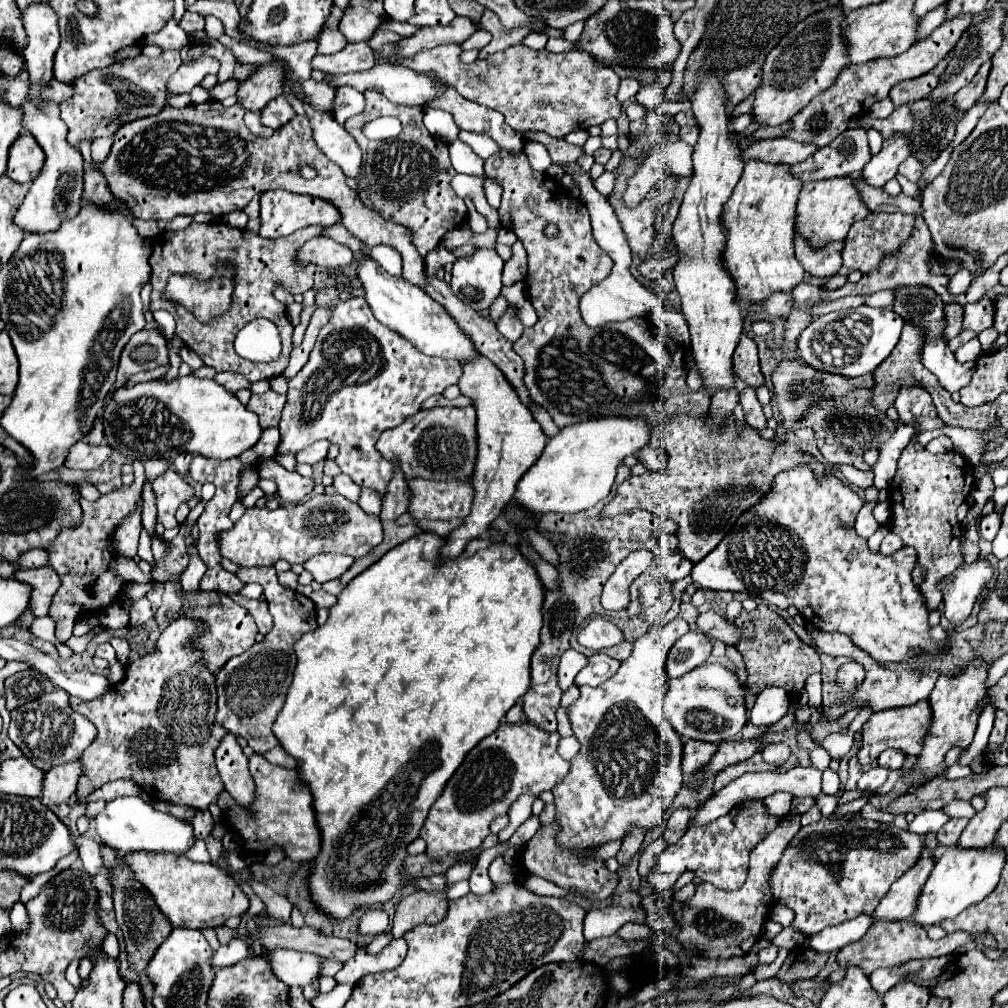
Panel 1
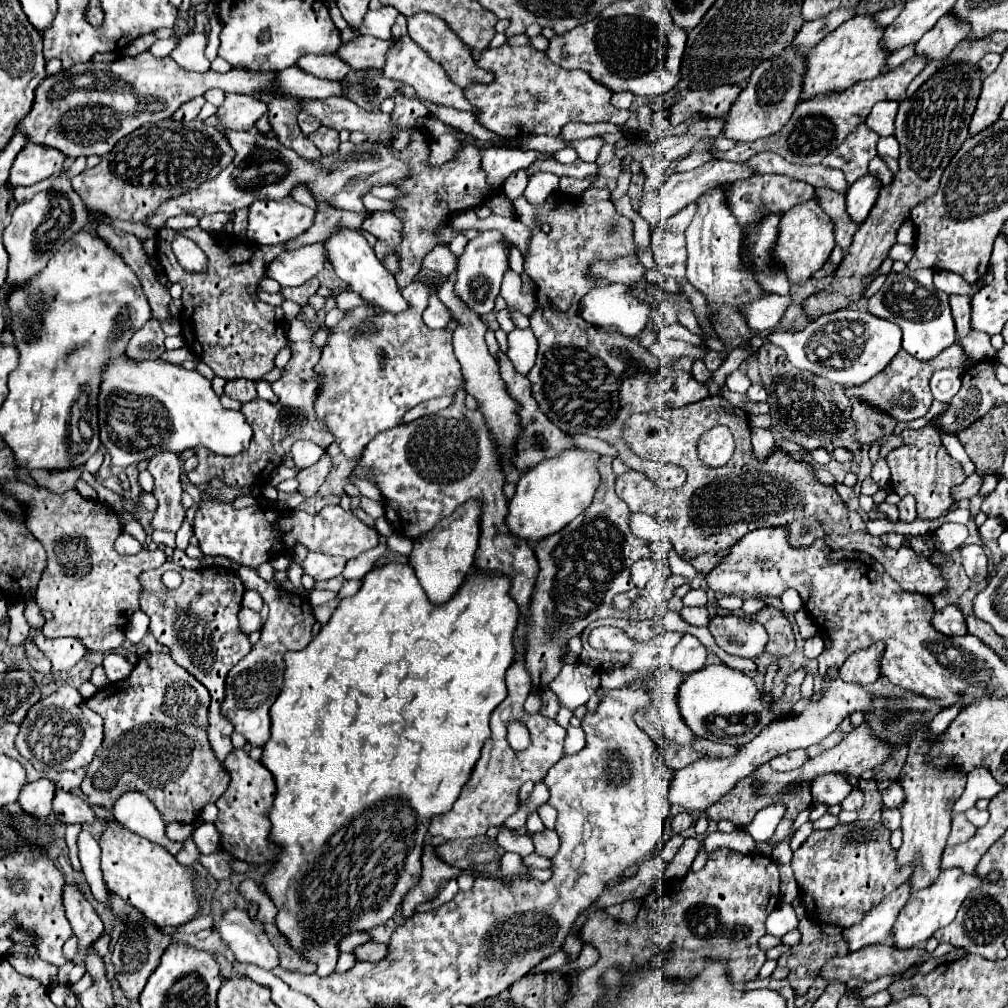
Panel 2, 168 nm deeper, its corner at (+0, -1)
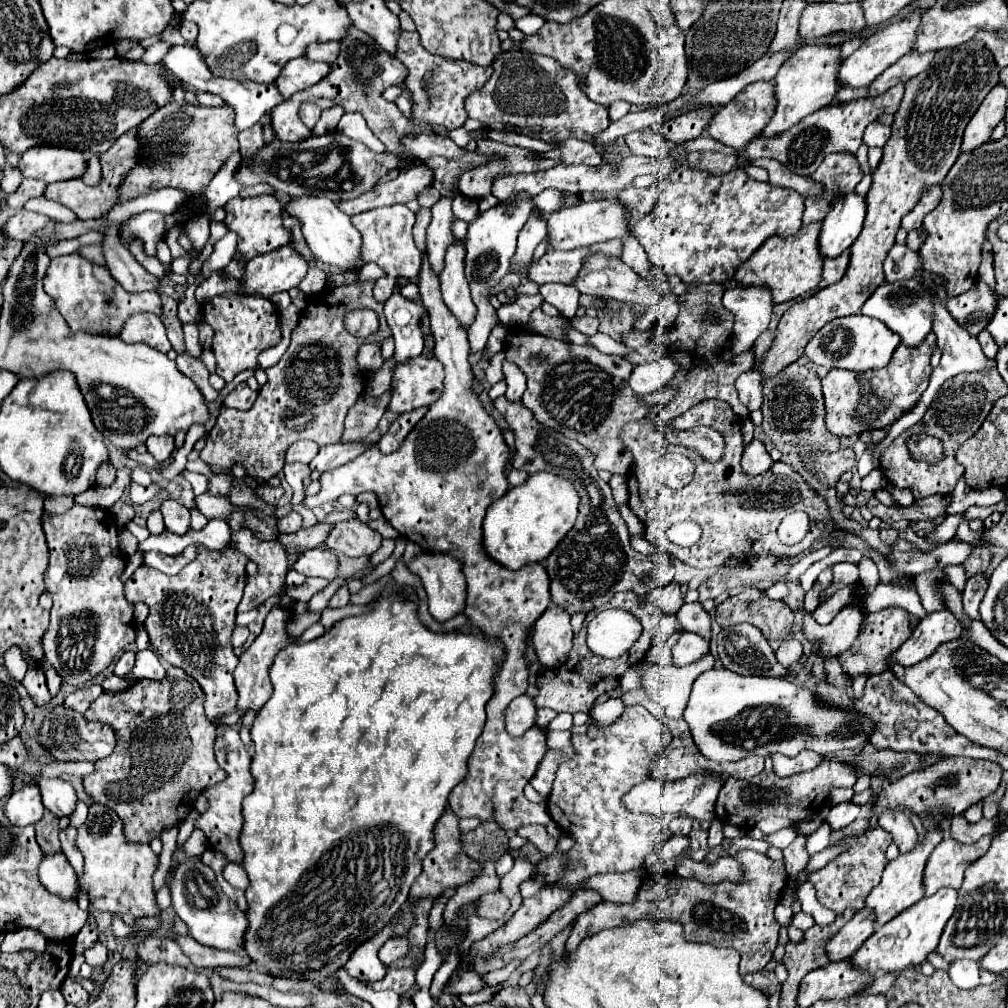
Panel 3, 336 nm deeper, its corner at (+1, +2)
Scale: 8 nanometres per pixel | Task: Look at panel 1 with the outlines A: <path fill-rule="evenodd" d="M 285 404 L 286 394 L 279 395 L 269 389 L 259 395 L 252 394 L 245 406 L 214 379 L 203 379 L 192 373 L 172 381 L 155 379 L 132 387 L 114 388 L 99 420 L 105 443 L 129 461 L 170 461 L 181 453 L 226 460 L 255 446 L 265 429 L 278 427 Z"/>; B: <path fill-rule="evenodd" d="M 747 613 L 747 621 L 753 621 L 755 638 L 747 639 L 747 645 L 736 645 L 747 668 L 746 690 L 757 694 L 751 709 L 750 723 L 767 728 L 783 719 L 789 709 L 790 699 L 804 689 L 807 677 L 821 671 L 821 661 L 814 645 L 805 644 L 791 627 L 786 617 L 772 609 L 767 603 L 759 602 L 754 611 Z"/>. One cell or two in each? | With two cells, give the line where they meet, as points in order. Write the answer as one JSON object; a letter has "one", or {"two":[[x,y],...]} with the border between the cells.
{"A":{"two":[[245,407],[257,417],[262,430]]},"B":{"two":[[757,694],[766,686],[776,685],[783,688],[791,696]]}}

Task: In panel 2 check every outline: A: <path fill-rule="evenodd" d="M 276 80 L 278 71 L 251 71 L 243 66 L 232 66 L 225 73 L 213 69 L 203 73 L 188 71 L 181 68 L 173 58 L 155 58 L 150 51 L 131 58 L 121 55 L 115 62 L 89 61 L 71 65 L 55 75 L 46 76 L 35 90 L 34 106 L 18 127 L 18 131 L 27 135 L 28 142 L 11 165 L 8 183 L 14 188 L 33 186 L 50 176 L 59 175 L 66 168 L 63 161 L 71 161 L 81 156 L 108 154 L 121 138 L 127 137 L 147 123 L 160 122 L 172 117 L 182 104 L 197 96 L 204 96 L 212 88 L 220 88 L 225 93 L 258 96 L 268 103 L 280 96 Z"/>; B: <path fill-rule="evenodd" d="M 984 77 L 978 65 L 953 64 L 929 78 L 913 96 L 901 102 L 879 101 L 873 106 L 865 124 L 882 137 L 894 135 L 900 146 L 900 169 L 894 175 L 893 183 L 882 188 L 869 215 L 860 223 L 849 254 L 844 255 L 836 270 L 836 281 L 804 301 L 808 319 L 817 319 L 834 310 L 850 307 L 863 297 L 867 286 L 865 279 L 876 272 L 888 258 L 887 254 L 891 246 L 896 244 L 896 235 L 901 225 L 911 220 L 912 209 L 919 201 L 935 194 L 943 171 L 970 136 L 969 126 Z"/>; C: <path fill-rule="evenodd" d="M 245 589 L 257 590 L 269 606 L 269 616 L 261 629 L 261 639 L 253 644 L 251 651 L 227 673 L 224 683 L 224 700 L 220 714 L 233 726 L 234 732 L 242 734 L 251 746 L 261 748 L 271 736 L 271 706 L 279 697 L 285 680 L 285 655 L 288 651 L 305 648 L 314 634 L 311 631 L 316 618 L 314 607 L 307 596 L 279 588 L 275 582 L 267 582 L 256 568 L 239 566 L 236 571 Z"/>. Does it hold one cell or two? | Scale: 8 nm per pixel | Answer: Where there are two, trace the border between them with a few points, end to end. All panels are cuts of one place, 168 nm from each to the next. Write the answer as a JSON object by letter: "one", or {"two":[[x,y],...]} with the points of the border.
{"A":{"two":[[28,141],[51,145],[67,159]]},"B":{"two":[[899,102],[893,121],[894,134]]},"C":"one"}

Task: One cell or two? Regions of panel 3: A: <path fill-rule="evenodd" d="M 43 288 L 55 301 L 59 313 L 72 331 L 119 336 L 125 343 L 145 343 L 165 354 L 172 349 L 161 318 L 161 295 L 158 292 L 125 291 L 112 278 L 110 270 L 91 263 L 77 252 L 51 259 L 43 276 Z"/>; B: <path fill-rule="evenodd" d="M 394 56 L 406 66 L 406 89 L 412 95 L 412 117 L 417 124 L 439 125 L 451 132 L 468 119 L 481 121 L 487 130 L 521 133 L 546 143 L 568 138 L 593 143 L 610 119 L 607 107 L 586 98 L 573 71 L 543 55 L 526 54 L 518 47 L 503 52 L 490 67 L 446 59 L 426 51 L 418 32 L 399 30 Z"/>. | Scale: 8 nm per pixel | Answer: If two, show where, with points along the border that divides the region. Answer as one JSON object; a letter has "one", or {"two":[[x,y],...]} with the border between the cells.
{"A":{"two":[[160,317],[152,312],[137,311],[121,325],[119,336]]},"B":{"two":[[492,66],[492,74],[489,78],[464,101],[464,108],[469,118]]}}

